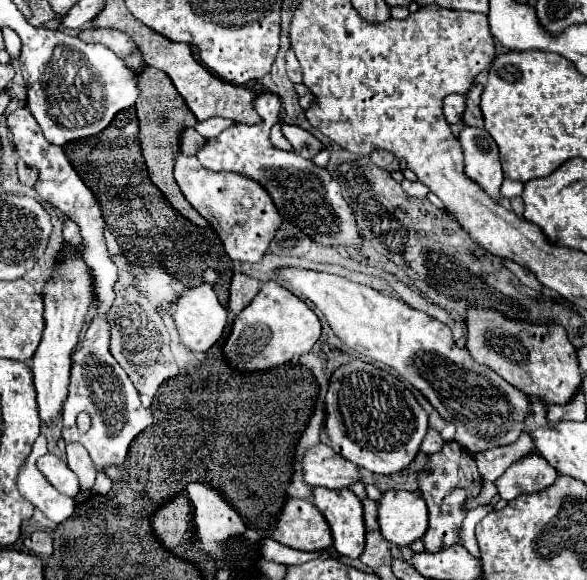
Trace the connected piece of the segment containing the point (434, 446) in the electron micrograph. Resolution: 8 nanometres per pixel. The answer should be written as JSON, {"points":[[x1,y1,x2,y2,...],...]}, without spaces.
{"points":[[429,429,423,443,421,443,421,451,427,455,433,455,433,453,439,453,443,445,445,445,445,441,441,439,441,435,435,429]]}

